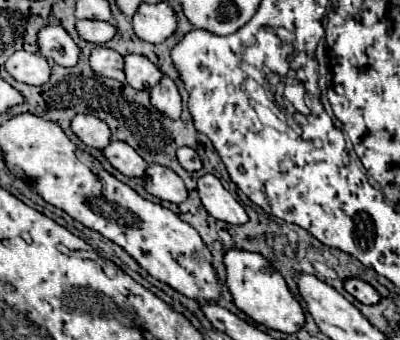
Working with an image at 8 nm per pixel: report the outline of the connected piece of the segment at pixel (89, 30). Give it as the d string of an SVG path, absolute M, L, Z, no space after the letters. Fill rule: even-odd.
M77 21L75 23L75 29L77 29L77 35L89 43L95 43L95 45L103 45L107 43L113 35L115 35L115 27L105 23L105 21Z

